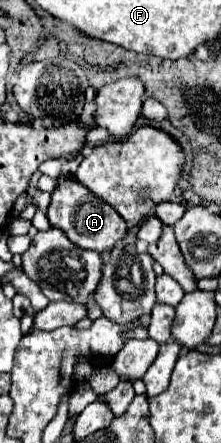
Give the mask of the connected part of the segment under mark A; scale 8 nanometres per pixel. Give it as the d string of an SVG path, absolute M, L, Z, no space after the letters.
M73 173L61 175L55 191L51 193L47 217L49 217L51 225L63 229L65 235L69 239L73 239L73 243L77 247L93 249L97 253L111 251L115 247L115 243L121 241L127 233L127 223L123 221L123 217L113 207L109 207L103 199L97 199L97 195L93 195L87 187L81 187L81 183L77 183Z

